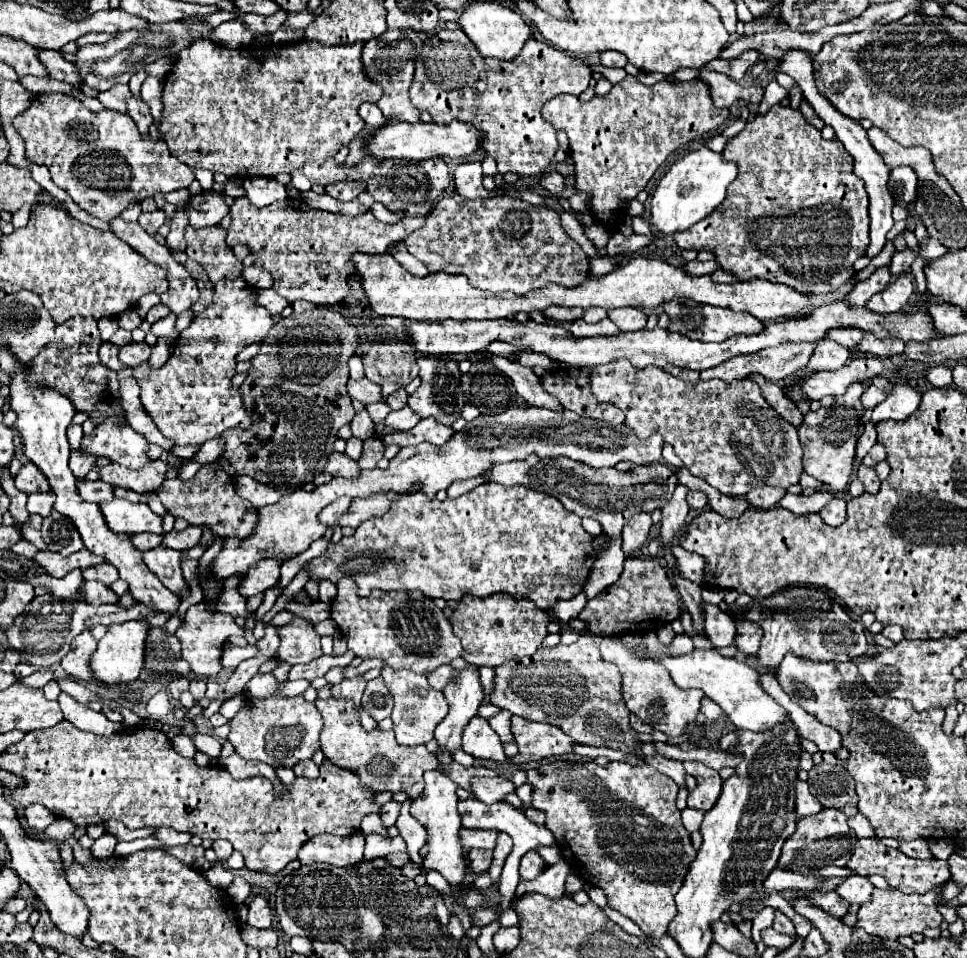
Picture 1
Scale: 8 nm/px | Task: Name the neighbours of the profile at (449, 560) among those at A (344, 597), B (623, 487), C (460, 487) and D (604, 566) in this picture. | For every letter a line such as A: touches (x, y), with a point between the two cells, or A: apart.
A: touches (382, 590)
B: touches (539, 492)
C: touches (467, 492)
D: touches (589, 572)

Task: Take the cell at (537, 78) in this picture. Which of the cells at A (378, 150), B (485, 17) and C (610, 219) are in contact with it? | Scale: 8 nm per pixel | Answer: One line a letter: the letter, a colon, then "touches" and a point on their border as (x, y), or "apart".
A: touches (465, 122)
B: touches (492, 56)
C: touches (547, 101)

